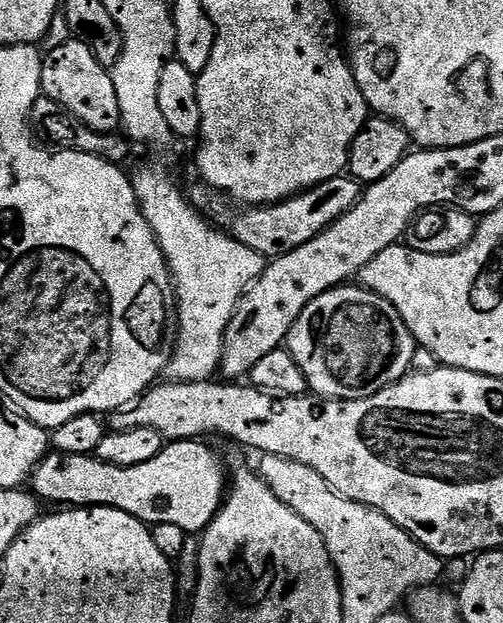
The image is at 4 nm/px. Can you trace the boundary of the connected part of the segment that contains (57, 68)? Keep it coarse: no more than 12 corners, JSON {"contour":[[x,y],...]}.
{"contour":[[81,40],[42,59],[42,92],[98,134],[122,125],[110,70]]}

